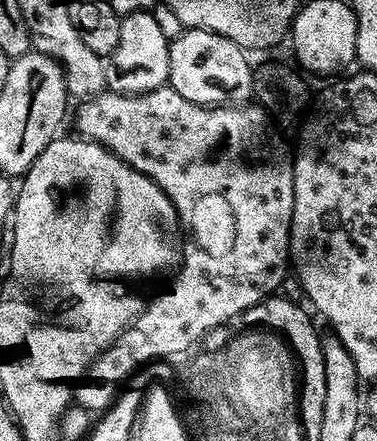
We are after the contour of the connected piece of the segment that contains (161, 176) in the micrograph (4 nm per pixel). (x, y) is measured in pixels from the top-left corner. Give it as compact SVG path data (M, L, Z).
M166 84L146 94L102 92L84 99L78 106L81 107L77 110L76 133L107 147L119 160L155 180L177 209L184 237L189 237L189 243L183 246L173 290L150 301L132 326L93 361L87 377L76 387L76 405L90 412L104 412L138 368L154 360L172 359L172 354L181 354L188 346L196 347L208 329L232 323L232 318L240 319L246 310L280 291L277 289L285 278L285 270L287 274L291 266L289 233L295 180L290 151L289 154L285 151L284 140L276 134L270 115L260 105L200 106L183 100L179 92Z

